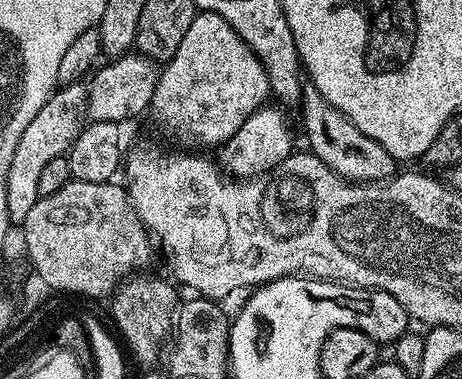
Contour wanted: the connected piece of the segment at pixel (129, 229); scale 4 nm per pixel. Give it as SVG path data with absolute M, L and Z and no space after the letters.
M73 179L66 180L61 189L52 194L41 196L30 207L30 215L22 222L24 229L23 247L29 248L36 265L52 285L65 289L79 289L88 293L103 293L104 290L116 292L117 285L129 275L143 270L144 265L154 253L154 245L148 236L148 230L138 219L132 202L128 199L128 190L123 184L112 181L86 183Z

